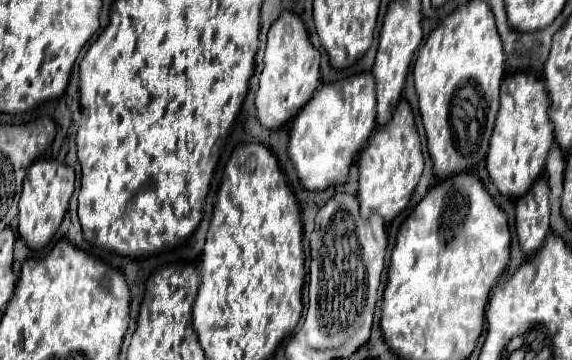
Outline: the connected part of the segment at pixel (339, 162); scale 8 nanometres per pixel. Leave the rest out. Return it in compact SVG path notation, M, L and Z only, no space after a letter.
M358 73L330 85L320 85L310 103L306 103L306 107L296 115L290 133L288 155L296 167L302 189L324 191L328 187L346 183L350 167L358 157L358 151L362 151L362 145L366 145L366 139L370 139L374 129L376 129L376 93L372 73Z

